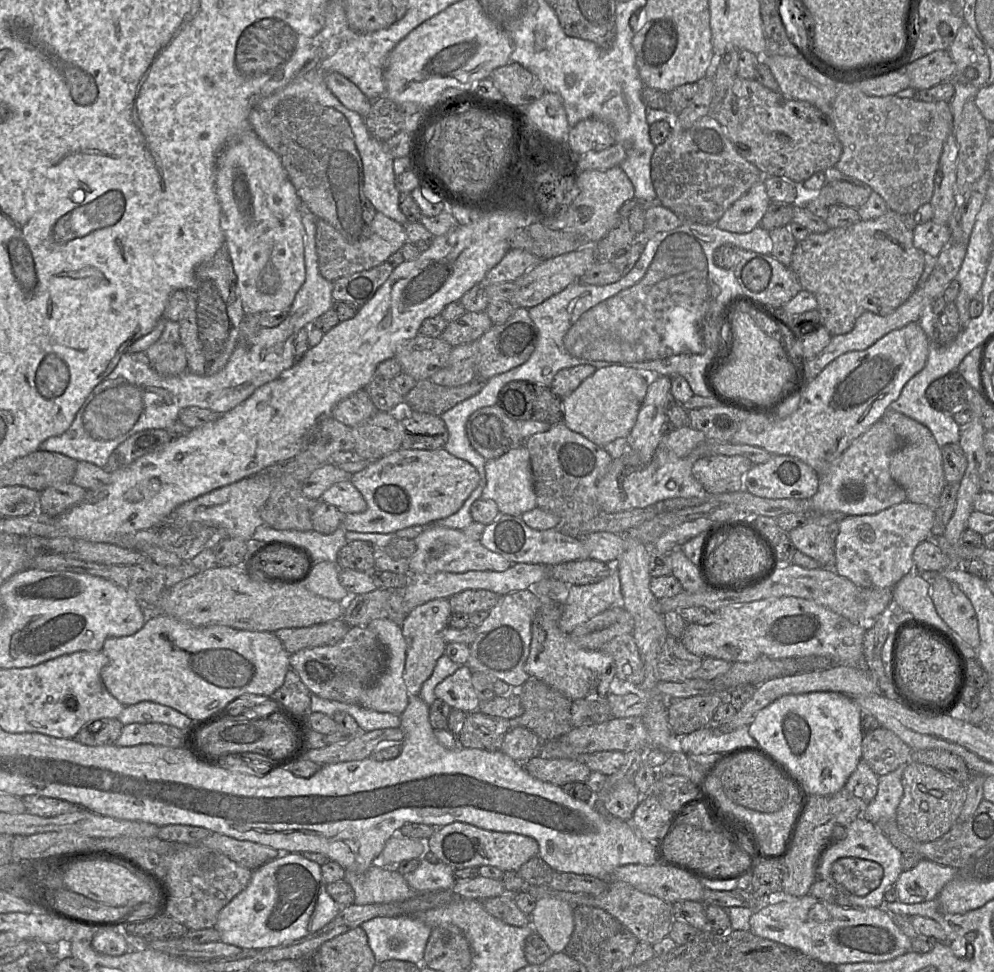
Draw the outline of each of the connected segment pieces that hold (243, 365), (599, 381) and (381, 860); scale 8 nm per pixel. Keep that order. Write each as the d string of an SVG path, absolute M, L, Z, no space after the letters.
M302 202L306 278L291 307L287 310L284 320L278 326L261 327L251 344L239 342L226 365L210 376L200 376L188 370L178 375L164 376L151 367L145 352L123 353L115 369L89 394L71 426L61 435L52 436L43 441L39 449L58 452L76 461L85 461L104 468L111 453L133 434L146 429L169 428L178 421L180 411L186 407L195 406L226 413L244 402L260 386L277 379L285 370L291 368L296 363L294 340L298 332L305 326L312 326L314 320L330 309L334 303L333 282L324 278L319 269L316 247L317 220L318 218Z
M608 366L596 369L575 391L562 398L564 410L562 422L570 430L583 435L600 447L605 447L608 443L618 438L627 438L635 425L640 407L647 394L649 383L645 378L644 371L646 370L637 370L623 366Z
M398 830L388 839L382 853L374 861L374 865L387 870L397 870L402 861L419 859L423 851L420 840L407 838Z

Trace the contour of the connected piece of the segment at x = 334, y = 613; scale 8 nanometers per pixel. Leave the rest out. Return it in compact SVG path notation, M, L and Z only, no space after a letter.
M217 566L200 572L166 590L155 607L145 607L148 616L164 614L193 626L221 625L239 630L275 633L283 628L299 628L334 621L342 618L344 606L341 602L321 597L306 586L280 585L251 579L241 568Z

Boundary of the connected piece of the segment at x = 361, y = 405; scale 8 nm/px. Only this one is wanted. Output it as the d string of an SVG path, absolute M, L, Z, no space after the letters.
M365 388L340 401L332 412L336 420L355 428L377 412Z

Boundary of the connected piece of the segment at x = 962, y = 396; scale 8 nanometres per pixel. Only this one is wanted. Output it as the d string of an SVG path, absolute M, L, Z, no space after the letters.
M955 371L931 382L925 390L925 397L934 409L954 413L970 399L970 387Z

